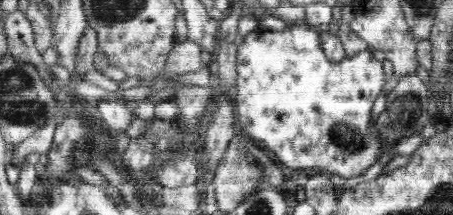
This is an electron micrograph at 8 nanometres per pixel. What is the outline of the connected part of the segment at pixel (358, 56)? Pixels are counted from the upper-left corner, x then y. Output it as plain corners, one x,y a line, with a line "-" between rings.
297,22
282,31
257,27
246,35
237,51
234,110
247,137
271,149
287,168
317,170
320,174
341,175
347,180
364,174
381,155
384,139
371,131
371,109
381,95
387,77
383,62
375,59
372,51
359,51
335,62
327,59
321,44
320,33
315,28

